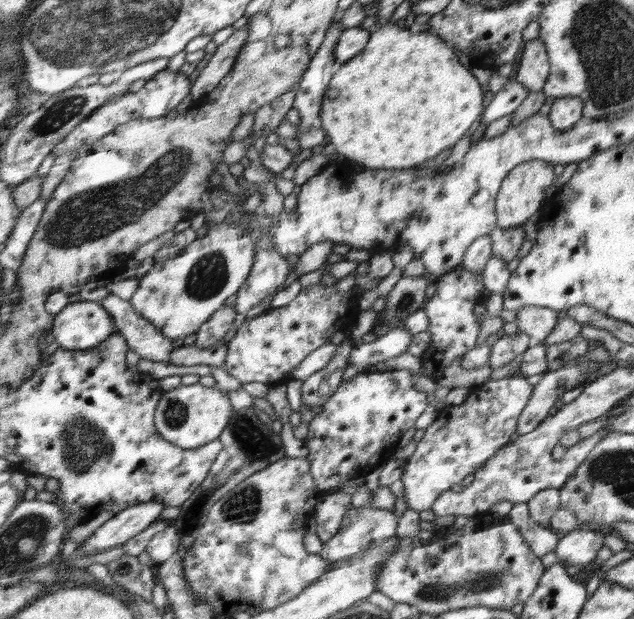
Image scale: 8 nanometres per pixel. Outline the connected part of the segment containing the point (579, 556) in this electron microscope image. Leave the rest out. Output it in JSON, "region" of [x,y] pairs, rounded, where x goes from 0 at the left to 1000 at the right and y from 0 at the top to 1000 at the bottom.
{"region":[[[907,855],[890,863],[874,889],[894,914],[923,914],[940,906],[942,890],[953,880],[954,858]]]}

